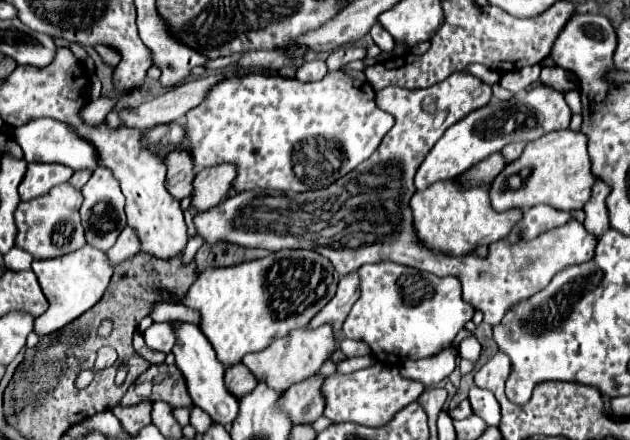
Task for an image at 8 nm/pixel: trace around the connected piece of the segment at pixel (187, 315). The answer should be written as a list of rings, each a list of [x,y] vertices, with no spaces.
[[[157,303],[153,313],[151,313],[151,319],[153,321],[165,321],[165,323],[171,323],[171,321],[185,321],[185,323],[193,323],[199,327],[201,319],[199,319],[199,313],[189,309],[189,307],[183,307],[181,303],[179,305],[171,305],[171,303]]]

